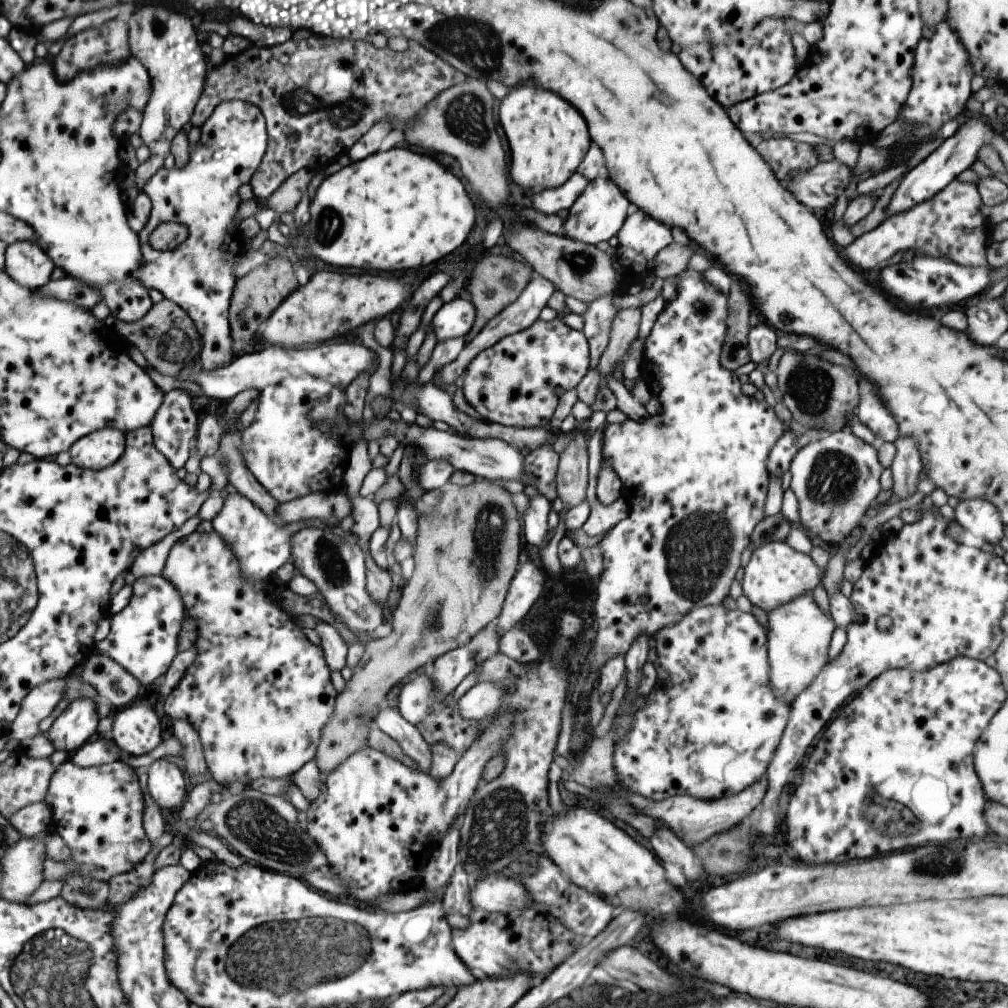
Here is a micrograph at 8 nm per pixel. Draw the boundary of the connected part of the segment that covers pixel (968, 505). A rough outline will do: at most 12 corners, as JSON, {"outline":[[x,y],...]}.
{"outline":[[963,500],[953,519],[973,537],[995,545],[1003,523],[989,502]]}

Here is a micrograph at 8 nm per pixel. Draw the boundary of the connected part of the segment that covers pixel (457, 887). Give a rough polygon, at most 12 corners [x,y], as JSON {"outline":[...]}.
{"outline":[[457,863],[441,899],[451,930],[469,928],[467,873]]}

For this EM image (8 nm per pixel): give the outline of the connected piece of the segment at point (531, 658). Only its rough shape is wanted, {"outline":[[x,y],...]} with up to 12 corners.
{"outline":[[520,623],[500,636],[497,650],[521,664],[543,658]]}

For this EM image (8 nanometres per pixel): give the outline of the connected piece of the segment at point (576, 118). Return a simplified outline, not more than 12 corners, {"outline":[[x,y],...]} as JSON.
{"outline":[[536,84],[498,118],[509,181],[567,182],[590,143],[577,109]]}

